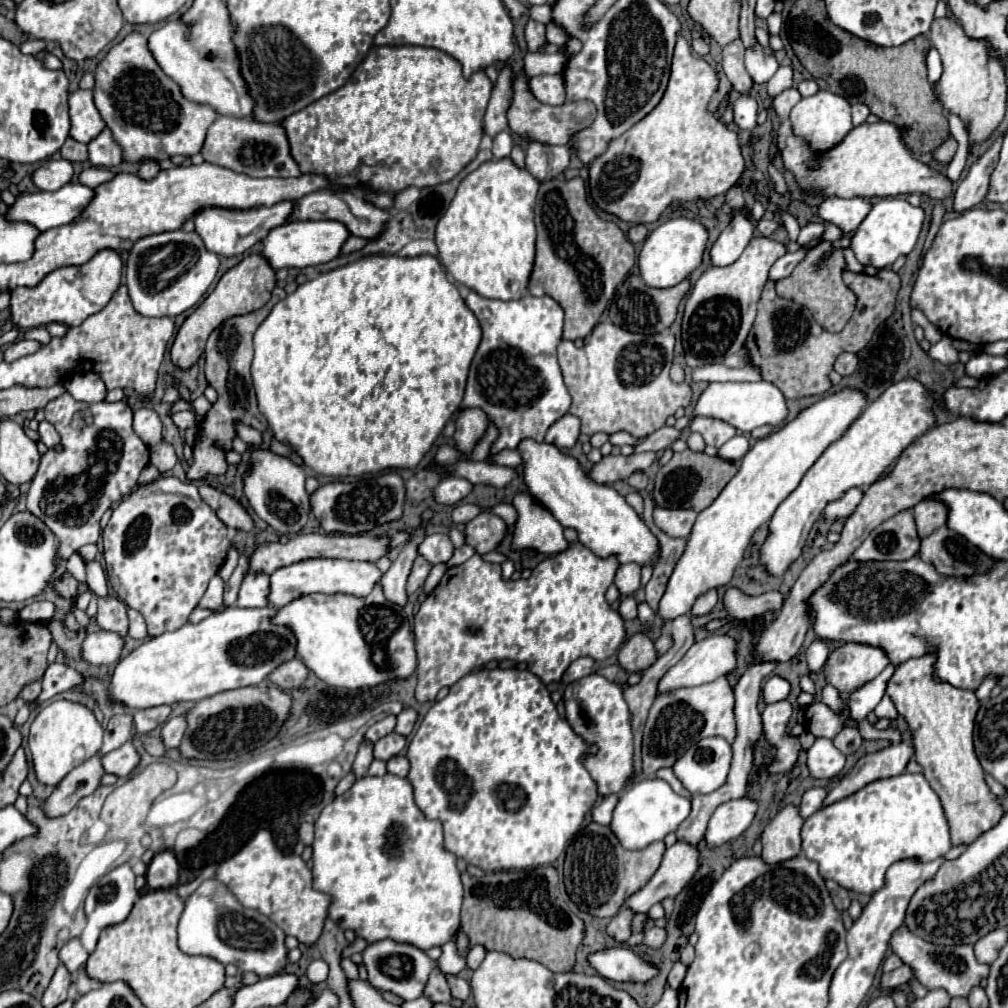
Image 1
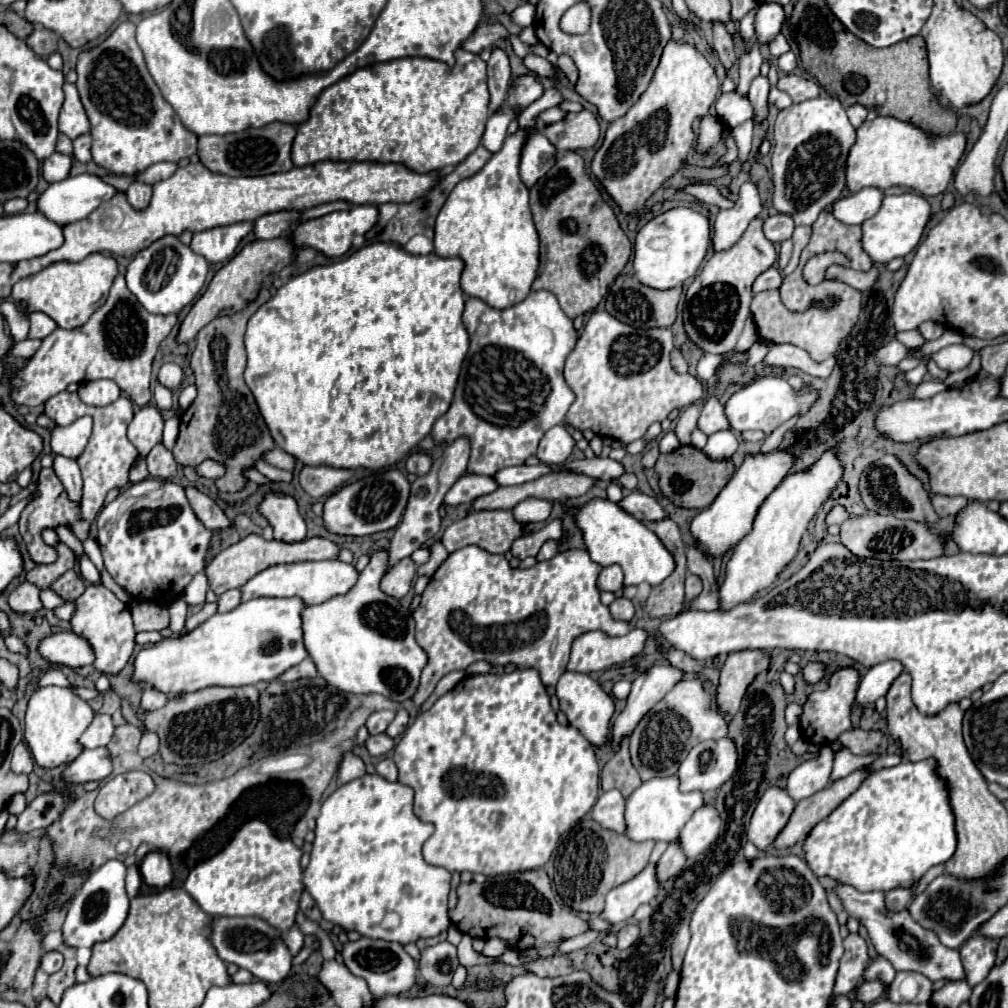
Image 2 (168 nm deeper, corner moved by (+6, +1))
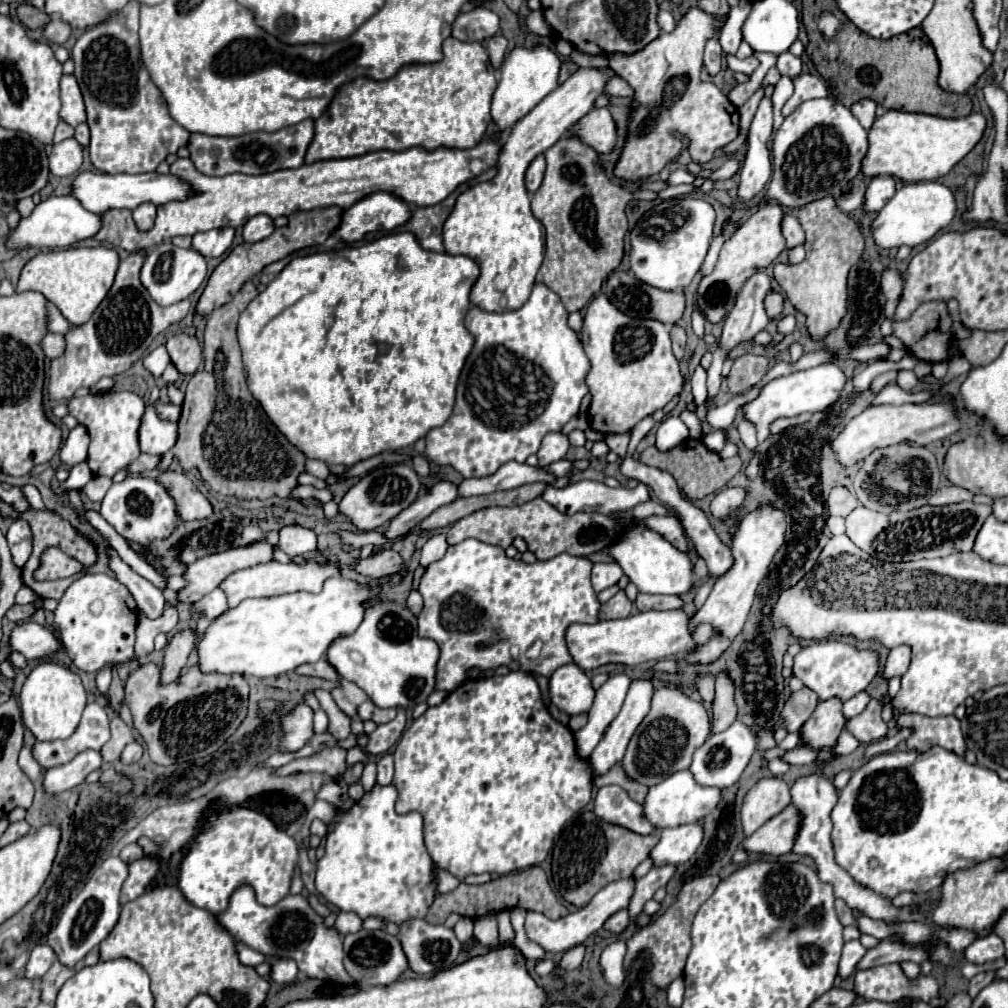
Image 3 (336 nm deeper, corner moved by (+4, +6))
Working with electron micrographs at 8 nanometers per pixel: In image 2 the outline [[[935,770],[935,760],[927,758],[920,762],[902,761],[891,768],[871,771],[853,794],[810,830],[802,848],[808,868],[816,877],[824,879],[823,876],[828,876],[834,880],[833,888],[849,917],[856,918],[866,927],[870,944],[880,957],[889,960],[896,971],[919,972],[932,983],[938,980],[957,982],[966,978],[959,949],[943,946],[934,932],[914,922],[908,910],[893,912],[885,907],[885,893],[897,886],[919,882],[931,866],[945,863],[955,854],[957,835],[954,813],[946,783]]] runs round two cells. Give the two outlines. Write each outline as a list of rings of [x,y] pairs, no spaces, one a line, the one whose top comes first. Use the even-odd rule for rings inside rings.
[[[927,758],[871,771],[862,785],[804,838],[802,848],[808,868],[816,877],[832,878],[834,884],[843,883],[858,891],[888,893],[897,886],[919,882],[931,866],[947,862],[955,854],[957,835],[946,783],[935,770],[935,760]]]
[[[843,883],[834,884],[833,888],[849,917],[856,918],[866,927],[869,942],[873,944],[877,954],[889,960],[896,971],[919,972],[932,983],[938,980],[957,982],[966,978],[959,949],[943,946],[934,932],[914,922],[908,910],[887,911],[884,892],[858,891],[855,887]]]

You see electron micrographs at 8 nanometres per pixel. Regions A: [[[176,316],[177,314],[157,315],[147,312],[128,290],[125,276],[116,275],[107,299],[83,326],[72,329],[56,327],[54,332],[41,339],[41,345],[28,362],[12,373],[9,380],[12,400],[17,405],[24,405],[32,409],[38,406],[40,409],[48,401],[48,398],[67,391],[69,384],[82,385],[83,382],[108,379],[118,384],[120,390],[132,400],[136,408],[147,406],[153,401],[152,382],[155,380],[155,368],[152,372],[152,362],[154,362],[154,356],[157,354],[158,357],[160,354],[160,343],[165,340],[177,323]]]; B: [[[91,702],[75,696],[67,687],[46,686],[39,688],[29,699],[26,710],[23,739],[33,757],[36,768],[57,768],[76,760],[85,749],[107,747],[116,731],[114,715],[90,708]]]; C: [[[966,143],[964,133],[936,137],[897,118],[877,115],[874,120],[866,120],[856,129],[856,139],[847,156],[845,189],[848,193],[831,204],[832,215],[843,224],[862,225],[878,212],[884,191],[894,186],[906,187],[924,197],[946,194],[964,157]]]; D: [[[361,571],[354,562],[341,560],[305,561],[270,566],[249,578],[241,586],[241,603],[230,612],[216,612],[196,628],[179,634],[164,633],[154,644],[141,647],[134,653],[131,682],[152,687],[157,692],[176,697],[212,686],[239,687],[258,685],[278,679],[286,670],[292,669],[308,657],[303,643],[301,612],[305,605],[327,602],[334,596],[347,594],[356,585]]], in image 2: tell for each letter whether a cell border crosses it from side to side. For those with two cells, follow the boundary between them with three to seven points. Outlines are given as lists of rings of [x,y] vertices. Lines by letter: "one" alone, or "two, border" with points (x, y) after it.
A: one
B: two, border (96, 711), (92, 721), (79, 738), (79, 742), (84, 749)
C: two, border (883, 192), (877, 187), (865, 186), (857, 191), (848, 193)
D: two, border (241, 602), (261, 596), (294, 596), (299, 597), (305, 604)

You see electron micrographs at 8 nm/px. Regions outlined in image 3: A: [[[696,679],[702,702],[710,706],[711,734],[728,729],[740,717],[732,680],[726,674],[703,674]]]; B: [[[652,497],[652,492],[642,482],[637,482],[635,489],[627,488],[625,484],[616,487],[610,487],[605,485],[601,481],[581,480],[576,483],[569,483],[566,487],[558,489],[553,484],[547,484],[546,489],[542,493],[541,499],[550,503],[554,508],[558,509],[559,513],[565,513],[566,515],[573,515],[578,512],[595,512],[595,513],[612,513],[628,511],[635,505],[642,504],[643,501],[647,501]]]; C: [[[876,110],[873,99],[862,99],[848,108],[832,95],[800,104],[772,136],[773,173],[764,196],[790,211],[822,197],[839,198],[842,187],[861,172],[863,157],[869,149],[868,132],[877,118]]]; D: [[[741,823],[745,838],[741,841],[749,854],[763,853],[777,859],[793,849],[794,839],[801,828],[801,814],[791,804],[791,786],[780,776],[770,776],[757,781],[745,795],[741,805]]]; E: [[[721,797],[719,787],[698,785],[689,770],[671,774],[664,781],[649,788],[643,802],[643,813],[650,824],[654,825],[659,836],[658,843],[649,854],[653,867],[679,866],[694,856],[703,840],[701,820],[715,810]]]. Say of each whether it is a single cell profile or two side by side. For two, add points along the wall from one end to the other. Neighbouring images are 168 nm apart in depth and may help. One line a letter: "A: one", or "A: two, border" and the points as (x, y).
A: two, border (715, 676), (714, 698), (709, 705)
B: one
C: two, border (851, 108), (853, 116), (868, 130)
D: two, border (790, 804), (767, 821), (745, 837)
E: two, border (700, 822), (691, 821), (678, 826), (661, 828), (658, 831)

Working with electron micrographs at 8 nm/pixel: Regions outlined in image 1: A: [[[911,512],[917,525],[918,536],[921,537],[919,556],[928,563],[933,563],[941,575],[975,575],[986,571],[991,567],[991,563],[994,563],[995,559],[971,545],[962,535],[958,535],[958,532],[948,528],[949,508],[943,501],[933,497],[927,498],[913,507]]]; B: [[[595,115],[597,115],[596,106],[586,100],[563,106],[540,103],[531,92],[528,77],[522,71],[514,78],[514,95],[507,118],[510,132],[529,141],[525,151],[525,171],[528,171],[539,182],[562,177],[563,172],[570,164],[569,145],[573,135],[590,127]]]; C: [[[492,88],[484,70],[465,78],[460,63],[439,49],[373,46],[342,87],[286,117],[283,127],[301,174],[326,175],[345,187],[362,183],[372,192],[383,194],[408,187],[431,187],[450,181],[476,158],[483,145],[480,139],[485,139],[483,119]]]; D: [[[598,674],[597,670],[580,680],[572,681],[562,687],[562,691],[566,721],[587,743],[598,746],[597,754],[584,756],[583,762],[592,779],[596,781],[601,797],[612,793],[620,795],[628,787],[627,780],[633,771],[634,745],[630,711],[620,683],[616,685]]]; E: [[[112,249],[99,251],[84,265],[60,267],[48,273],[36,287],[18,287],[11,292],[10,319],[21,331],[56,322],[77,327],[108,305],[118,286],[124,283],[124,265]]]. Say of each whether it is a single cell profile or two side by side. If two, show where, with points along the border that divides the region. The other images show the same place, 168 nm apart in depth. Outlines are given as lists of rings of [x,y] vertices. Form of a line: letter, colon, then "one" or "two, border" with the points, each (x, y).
A: two, border (946, 524), (938, 526), (921, 538)
B: two, border (528, 140), (535, 139), (549, 145), (564, 144), (568, 146)
C: one
D: one
E: one

